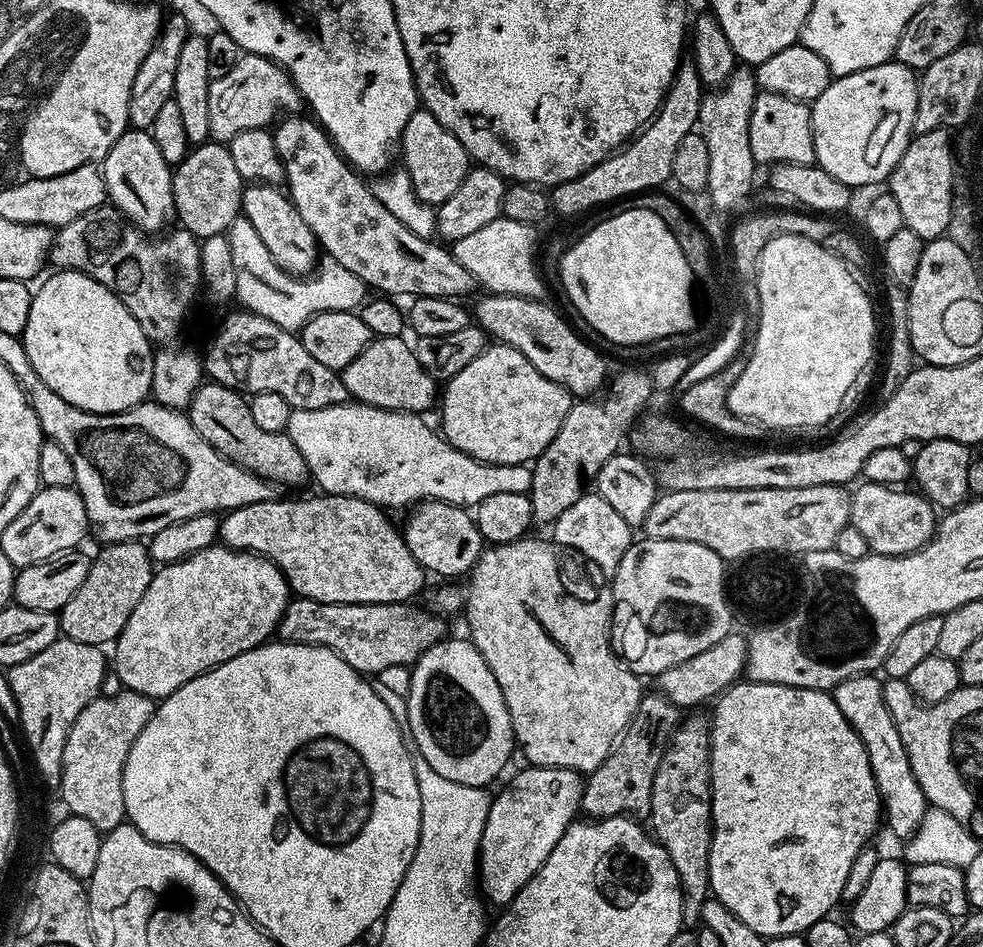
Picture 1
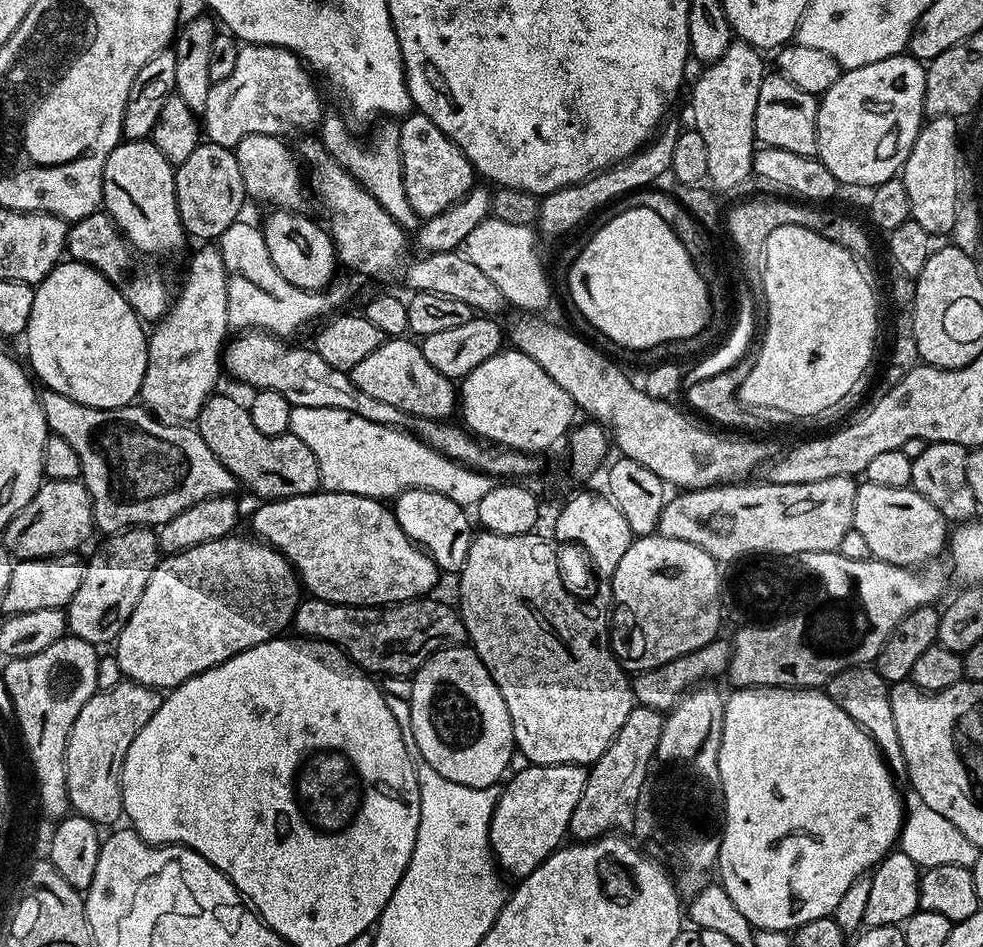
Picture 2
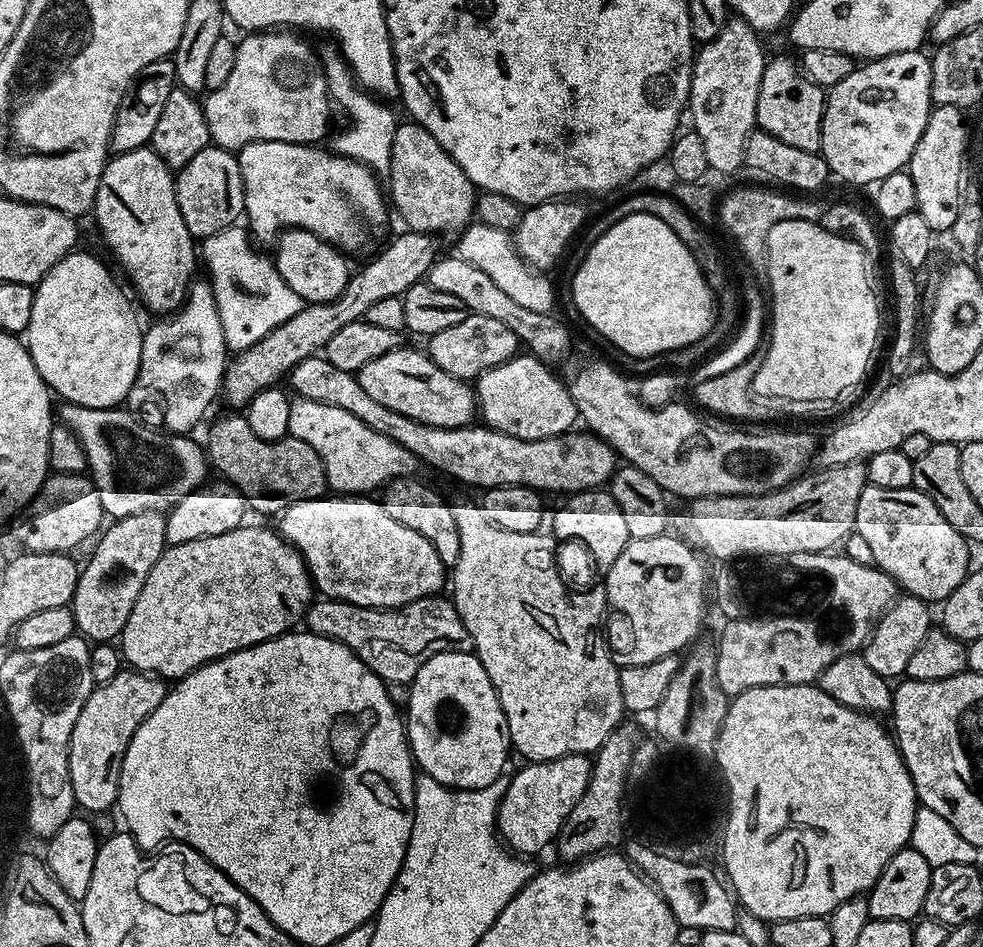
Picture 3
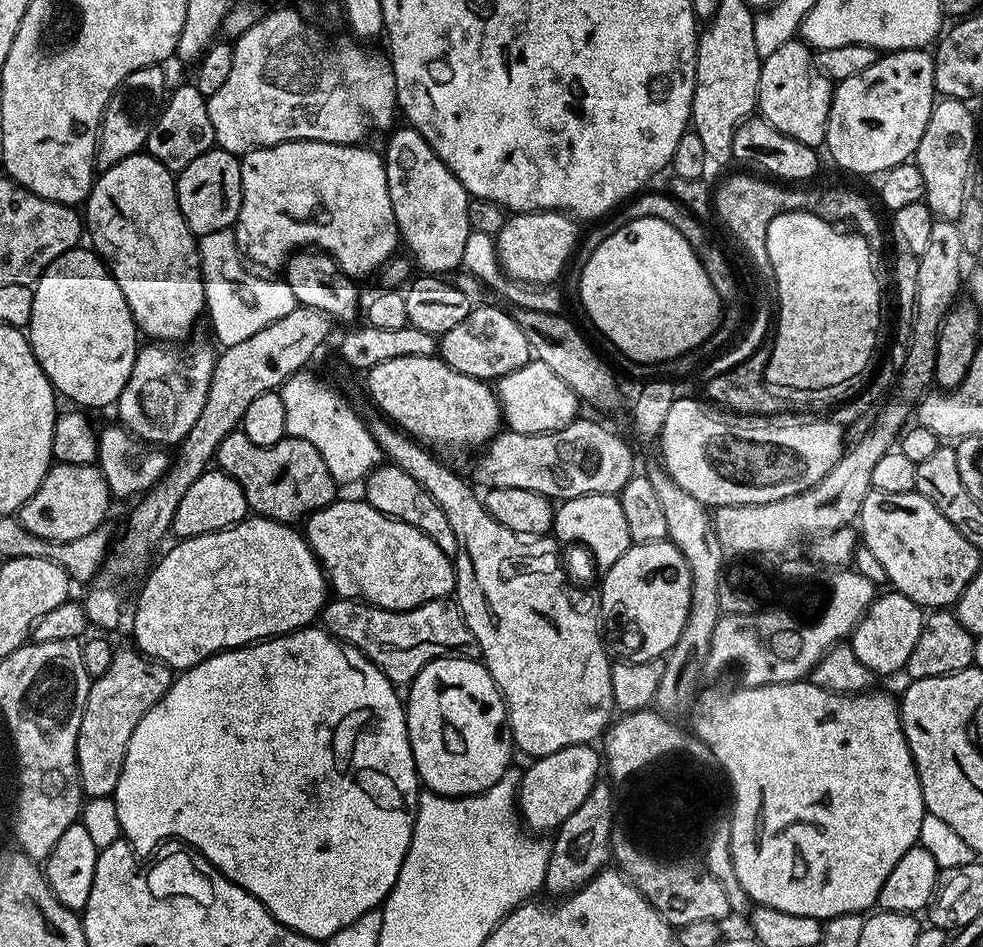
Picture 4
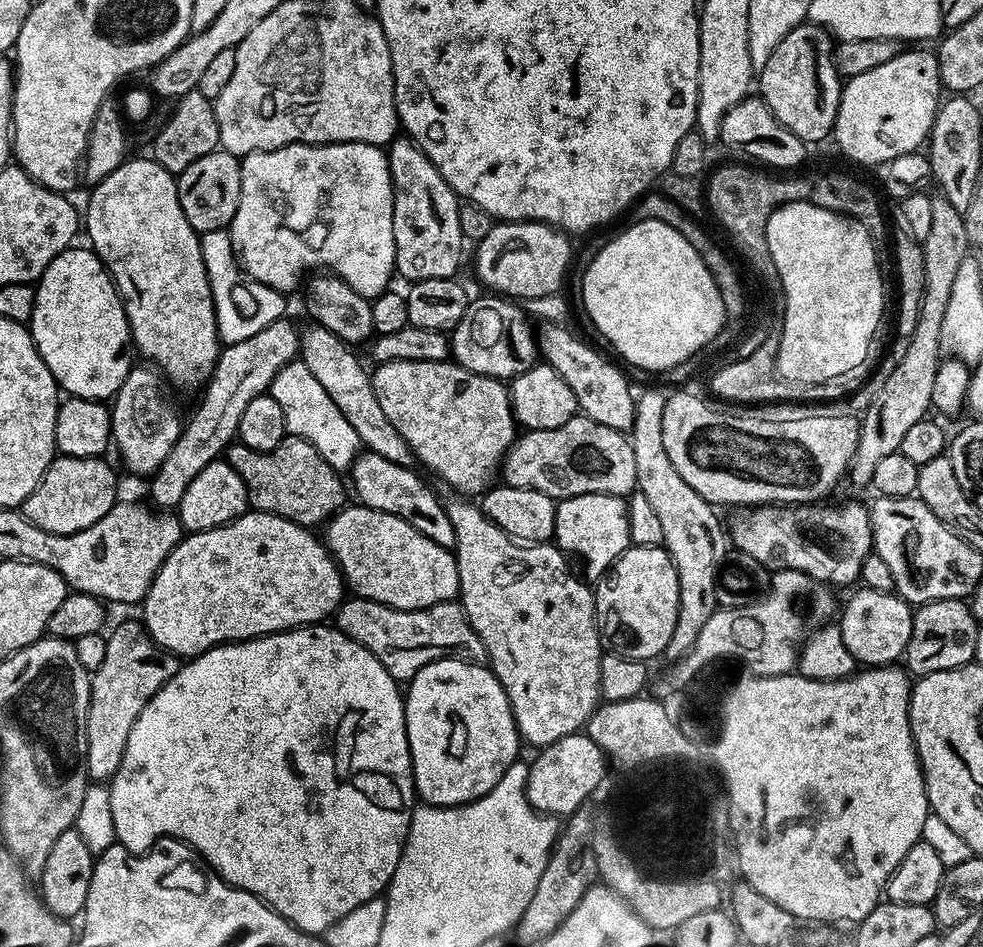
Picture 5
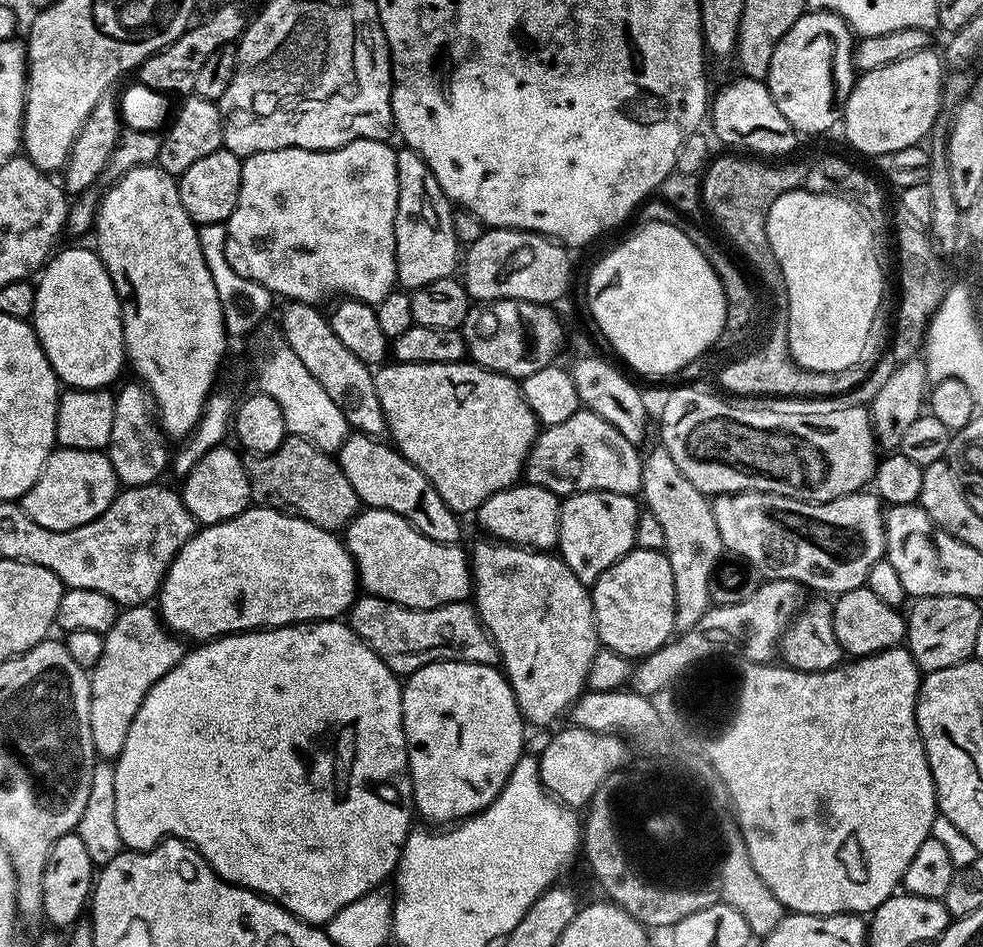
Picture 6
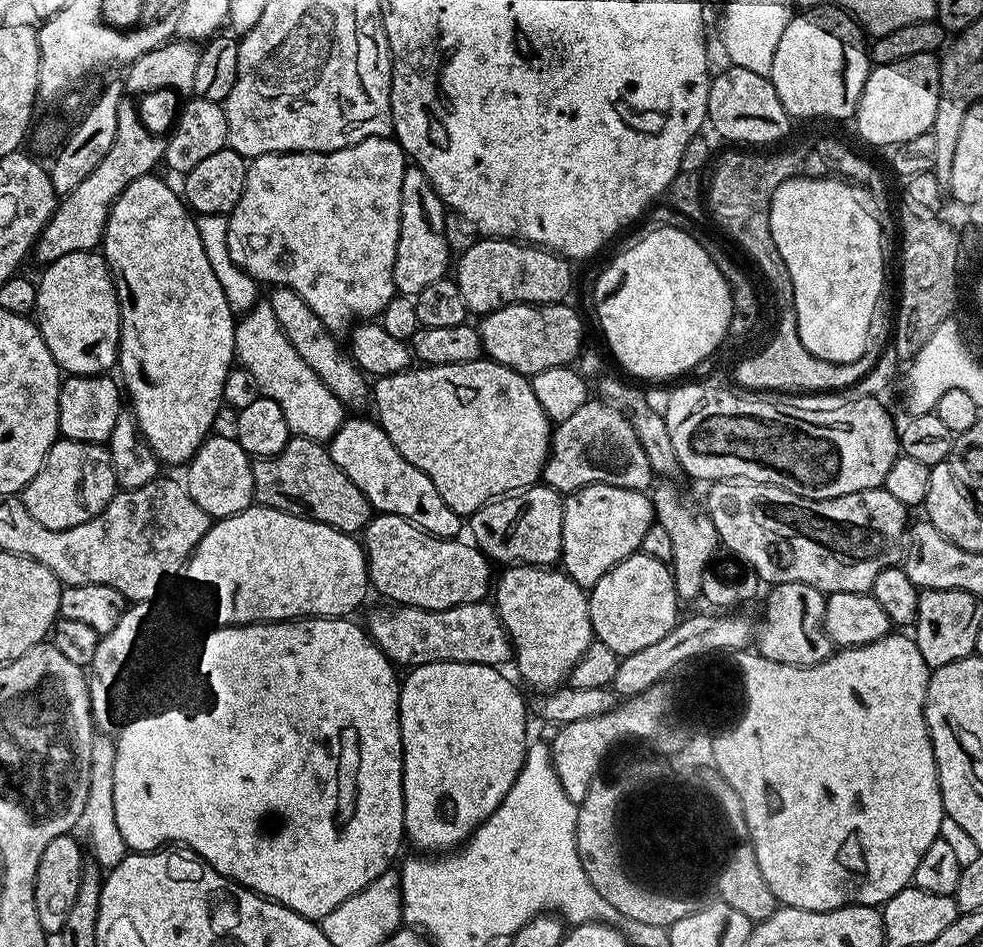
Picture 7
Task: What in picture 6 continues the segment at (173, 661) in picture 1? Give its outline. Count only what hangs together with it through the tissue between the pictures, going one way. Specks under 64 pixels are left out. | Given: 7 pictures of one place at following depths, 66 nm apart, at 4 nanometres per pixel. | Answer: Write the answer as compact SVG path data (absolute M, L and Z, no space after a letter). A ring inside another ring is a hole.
M250 506L242 514L230 518L221 524L209 524L201 527L196 535L182 546L182 550L174 558L164 576L164 582L158 593L158 611L160 619L169 633L189 636L195 642L211 642L222 636L230 636L238 632L259 632L266 628L284 628L287 624L307 624L317 620L334 620L343 617L358 595L358 579L356 564L345 541L337 533L327 532L322 526L314 526L314 522L306 522L301 516L290 516L286 512L279 512L276 508L262 508Z

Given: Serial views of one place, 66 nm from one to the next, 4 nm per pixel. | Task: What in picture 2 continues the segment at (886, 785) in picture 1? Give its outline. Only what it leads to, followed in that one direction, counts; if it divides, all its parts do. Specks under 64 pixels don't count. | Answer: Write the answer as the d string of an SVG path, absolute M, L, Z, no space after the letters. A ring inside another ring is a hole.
M861 666L858 668L847 668L844 672L839 672L834 678L830 678L826 685L828 697L878 746L878 750L884 755L885 761L893 773L899 774L905 771L904 755L902 754L902 742L898 742L898 729L894 726L894 710L890 710L890 694L888 693L890 685L888 681L882 678L882 674L876 672L875 667Z

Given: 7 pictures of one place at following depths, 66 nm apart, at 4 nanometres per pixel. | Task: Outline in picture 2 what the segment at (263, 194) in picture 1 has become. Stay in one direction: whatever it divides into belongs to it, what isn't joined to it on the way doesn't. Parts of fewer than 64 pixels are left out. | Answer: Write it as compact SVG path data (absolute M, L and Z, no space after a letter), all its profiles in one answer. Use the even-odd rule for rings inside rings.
M277 208L269 213L262 223L262 231L270 262L274 262L278 274L282 274L290 286L298 286L307 292L327 289L333 283L332 275L338 269L336 247L327 227L319 219L316 221L302 216L304 214L298 210Z

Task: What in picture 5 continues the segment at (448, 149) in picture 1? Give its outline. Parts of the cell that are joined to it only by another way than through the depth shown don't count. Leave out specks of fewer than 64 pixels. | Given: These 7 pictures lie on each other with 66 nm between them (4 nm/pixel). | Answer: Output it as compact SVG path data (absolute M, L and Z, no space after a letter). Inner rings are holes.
M397 138L387 145L386 151L394 198L397 275L408 282L440 277L453 279L458 274L462 248L466 246L458 221L460 197L412 139Z

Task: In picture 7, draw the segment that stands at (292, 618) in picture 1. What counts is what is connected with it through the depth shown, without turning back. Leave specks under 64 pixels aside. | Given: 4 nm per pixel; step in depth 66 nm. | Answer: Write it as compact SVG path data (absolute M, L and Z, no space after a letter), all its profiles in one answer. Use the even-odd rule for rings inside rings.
M484 600L440 610L388 607L376 608L369 614L366 631L393 665L462 662L500 668L513 659L512 639L502 626L495 607Z

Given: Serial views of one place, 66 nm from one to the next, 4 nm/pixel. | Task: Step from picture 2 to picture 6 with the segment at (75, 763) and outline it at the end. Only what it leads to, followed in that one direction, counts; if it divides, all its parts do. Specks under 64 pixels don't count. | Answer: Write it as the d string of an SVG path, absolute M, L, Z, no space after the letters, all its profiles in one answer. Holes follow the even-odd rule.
M148 604L128 606L117 615L114 626L104 633L102 658L90 669L90 738L94 738L94 750L97 757L104 762L115 761L126 746L126 738L130 734L132 719L138 710L145 707L148 691L172 668L172 660L168 657L168 639L170 633L164 627L159 611Z

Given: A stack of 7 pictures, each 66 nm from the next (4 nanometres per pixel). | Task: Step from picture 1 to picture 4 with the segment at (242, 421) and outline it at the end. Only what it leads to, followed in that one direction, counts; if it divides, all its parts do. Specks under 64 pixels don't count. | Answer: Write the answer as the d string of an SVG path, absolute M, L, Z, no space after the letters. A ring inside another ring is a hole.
M237 430L222 438L214 464L242 486L242 494L246 494L246 502L255 515L279 520L281 524L303 521L338 496L338 485L330 470L326 470L322 454L302 438L287 435L274 446L254 446L242 430Z

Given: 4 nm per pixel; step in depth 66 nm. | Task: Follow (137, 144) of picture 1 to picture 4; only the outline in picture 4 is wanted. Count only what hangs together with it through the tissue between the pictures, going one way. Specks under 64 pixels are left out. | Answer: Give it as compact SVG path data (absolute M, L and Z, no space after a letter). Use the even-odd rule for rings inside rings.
M137 154L130 158L122 158L114 166L103 169L92 182L92 189L86 201L86 236L92 239L91 247L97 256L110 266L113 278L118 282L122 290L122 298L126 298L126 306L130 306L130 314L134 318L137 329L141 333L148 335L147 339L152 342L180 342L184 340L196 328L196 323L202 320L206 309L204 306L204 279L200 277L200 249L197 237L193 236L192 231L186 226L186 218L182 218L182 210L178 210L178 198L176 197L176 181L173 173L168 171L162 162L158 162L147 154Z

